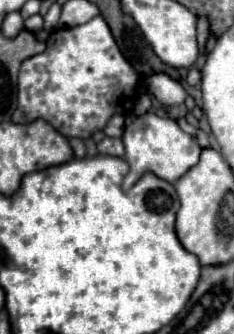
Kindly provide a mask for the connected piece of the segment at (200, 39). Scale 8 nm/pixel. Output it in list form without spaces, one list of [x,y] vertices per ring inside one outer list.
[[[199,18],[197,23],[197,42],[200,52],[206,50],[206,42],[209,37],[209,22],[207,18]]]

